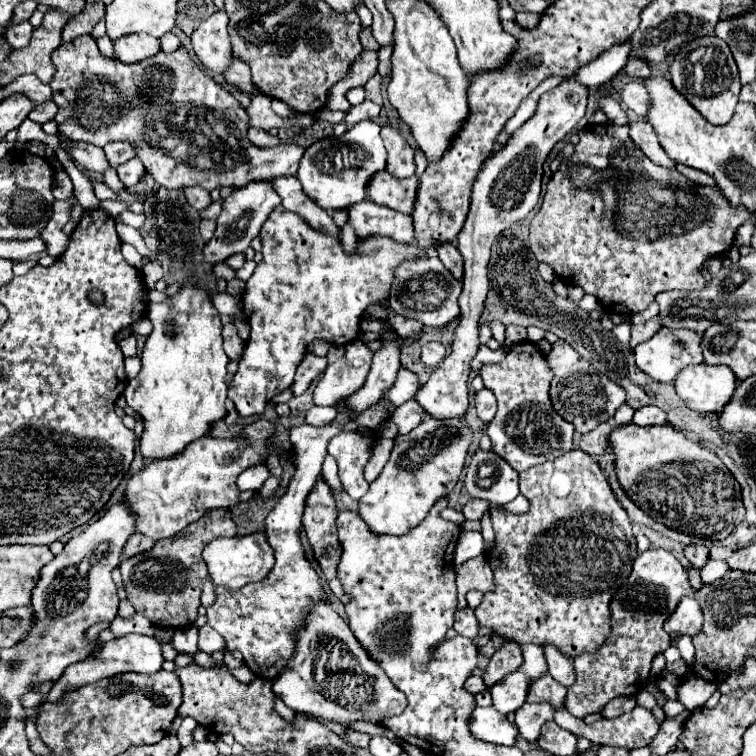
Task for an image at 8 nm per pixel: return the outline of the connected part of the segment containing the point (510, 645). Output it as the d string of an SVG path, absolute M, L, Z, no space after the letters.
M504 642L494 652L494 656L490 658L490 662L482 674L482 680L490 688L496 682L500 682L504 676L508 676L510 672L518 670L520 664L522 664L522 652L520 652L518 644L516 642Z

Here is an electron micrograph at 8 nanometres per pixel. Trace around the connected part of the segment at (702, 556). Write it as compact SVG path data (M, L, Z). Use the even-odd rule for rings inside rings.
M690 544L684 548L684 554L688 558L688 562L694 566L694 568L702 568L708 560L708 548L702 546L702 544Z

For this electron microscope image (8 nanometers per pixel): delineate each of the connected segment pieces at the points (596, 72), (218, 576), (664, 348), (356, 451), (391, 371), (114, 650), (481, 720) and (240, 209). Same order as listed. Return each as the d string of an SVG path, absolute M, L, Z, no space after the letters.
M628 40L622 42L622 44L614 44L612 48L604 50L598 58L594 58L590 64L578 68L574 78L588 88L596 88L596 86L610 82L610 78L624 68L624 64L630 56L628 48L632 48L628 44Z
M254 532L248 536L234 536L234 538L218 538L212 540L202 554L202 560L208 566L208 574L214 586L224 586L226 590L238 590L248 582L258 582L274 566L274 550L266 540L264 532Z
M660 328L650 340L638 344L634 348L636 354L636 366L646 372L656 382L674 382L678 372L692 364L702 364L702 350L700 350L700 334L690 330L670 330Z
M342 432L336 434L328 442L328 454L334 456L338 462L340 480L344 484L344 490L354 498L360 500L368 492L368 482L364 480L364 466L372 454L376 440L372 436L360 434L360 432Z
M388 318L384 320L384 332L380 336L380 350L374 352L372 358L372 368L370 374L364 382L364 386L354 392L352 396L348 396L348 408L356 410L356 412L364 412L366 408L370 408L372 404L376 404L382 396L384 390L388 390L398 374L400 368L400 342L398 342L398 334L392 330L392 326L388 324Z
M126 634L122 638L114 638L110 642L104 642L96 656L92 656L88 660L82 660L82 662L76 662L76 664L70 664L66 668L64 676L52 686L52 690L48 692L46 700L58 702L66 692L78 690L78 688L82 688L86 684L92 684L92 682L98 682L102 678L110 678L110 676L116 676L116 674L122 674L122 672L154 674L164 664L164 658L162 658L162 652L160 650L162 648L156 642L156 638L152 638L152 636L140 636L140 634Z
M492 706L474 708L472 720L470 720L470 732L478 740L502 744L502 746L516 744L516 736L518 736L516 728L508 722L508 718L502 716L500 712L496 712Z
M254 180L252 184L244 186L244 188L234 188L232 194L228 198L224 198L222 202L222 212L216 220L216 234L214 238L204 246L204 260L208 264L216 264L216 262L224 262L228 256L236 254L236 252L244 252L250 242L258 236L262 224L266 222L268 214L272 212L274 206L280 204L280 196L276 194L272 180Z

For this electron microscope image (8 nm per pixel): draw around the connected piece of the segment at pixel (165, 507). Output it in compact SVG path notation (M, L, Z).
M256 420L256 422L244 426L244 430L240 432L238 438L226 440L226 438L204 436L204 438L192 442L182 454L178 454L174 458L148 462L142 470L138 470L136 474L130 476L130 480L128 480L126 488L124 488L124 504L128 504L128 510L132 512L132 516L136 516L136 532L140 532L140 534L144 534L144 536L148 536L152 540L174 538L188 524L202 518L208 510L232 508L234 504L238 504L240 490L236 488L236 478L246 468L256 466L256 464L264 464L264 460L270 454L266 450L266 440L272 438L272 432L274 432L274 426L268 420Z

